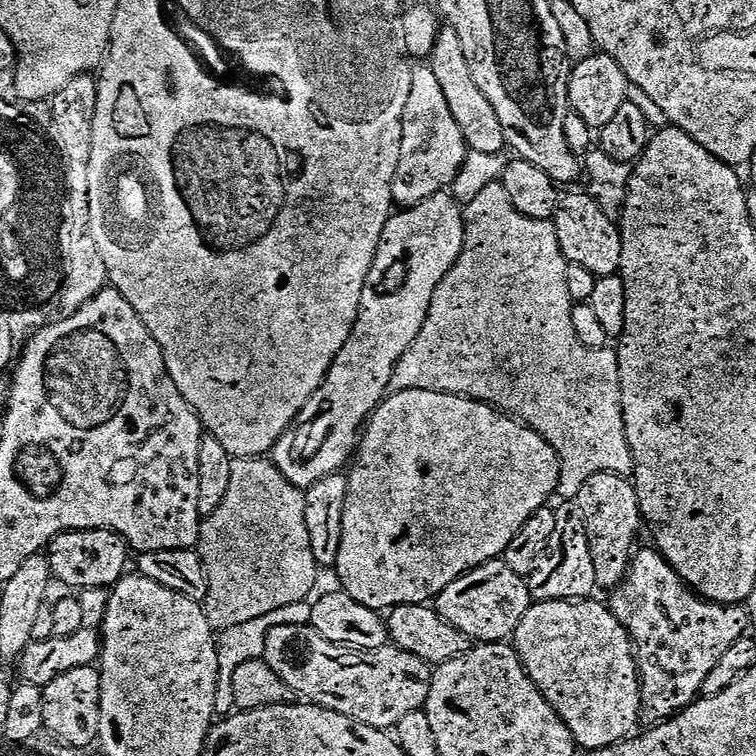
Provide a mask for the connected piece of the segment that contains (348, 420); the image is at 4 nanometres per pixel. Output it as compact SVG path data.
M445 190L434 194L426 198L426 202L418 202L418 206L413 208L393 211L382 230L374 266L362 290L356 325L352 327L350 338L344 343L340 353L336 355L332 369L320 383L320 389L306 402L306 406L297 416L290 432L290 439L287 441L288 448L279 449L282 459L292 460L296 468L344 470L349 467L350 461L357 455L362 429L367 425L372 413L389 395L392 376L396 373L402 354L410 350L410 346L418 338L426 322L434 298L434 290L438 290L442 278L450 274L463 249L464 210L452 196L451 191Z

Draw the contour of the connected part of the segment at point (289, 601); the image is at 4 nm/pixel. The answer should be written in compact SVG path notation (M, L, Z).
M268 458L236 460L233 463L232 473L230 474L230 490L226 494L222 506L218 508L215 514L207 517L202 524L198 551L208 571L208 599L203 601L203 606L205 612L208 613L210 626L217 633L225 632L230 626L242 626L242 622L250 622L253 618L262 618L266 614L274 614L274 610L282 610L282 606L294 606L295 604L305 603L317 591L315 588L318 563L314 556L314 550L312 549L310 530L306 524L308 501L305 493L303 491L299 492L270 461L271 459Z

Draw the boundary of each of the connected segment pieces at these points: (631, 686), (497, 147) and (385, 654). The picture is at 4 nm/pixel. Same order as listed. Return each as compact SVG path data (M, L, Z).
M596 598L544 600L543 602L533 603L531 610L524 615L520 625L516 627L514 647L516 653L520 656L521 662L527 668L528 675L539 686L541 694L548 699L550 706L562 718L564 725L572 731L572 736L581 749L611 748L629 739L637 731L636 723L640 720L640 704L642 705L642 675L638 667L638 652L634 647L632 637L628 633L625 621L621 617L615 616L607 603L599 604Z
M450 26L441 27L430 57L430 66L434 70L434 78L438 78L438 86L442 86L442 94L446 94L446 102L450 102L450 112L454 114L454 122L458 122L469 149L482 154L503 153L508 139L502 122L498 122L498 114L494 106L490 106L490 98L486 98L478 82L474 82L468 59L462 50L462 42Z
M276 626L272 636L266 640L262 658L268 663L270 670L274 670L274 674L278 674L282 682L286 682L286 686L296 691L297 697L381 730L395 729L396 724L406 718L406 714L419 712L427 705L434 671L433 665L427 664L418 654L410 654L395 646L369 652L341 648L322 638L322 634L318 634L318 630L311 626Z

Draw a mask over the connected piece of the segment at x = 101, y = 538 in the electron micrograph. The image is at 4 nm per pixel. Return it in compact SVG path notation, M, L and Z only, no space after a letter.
M79 528L77 532L63 532L61 536L55 536L55 538L52 539L52 543L49 544L46 549L46 555L48 557L48 565L52 568L53 577L55 577L59 583L61 580L61 582L68 587L65 589L68 590L76 590L72 588L105 588L105 590L108 590L117 584L129 571L128 555L130 555L130 549L128 547L128 541L125 540L123 536L119 536L116 532L111 532L108 528Z

